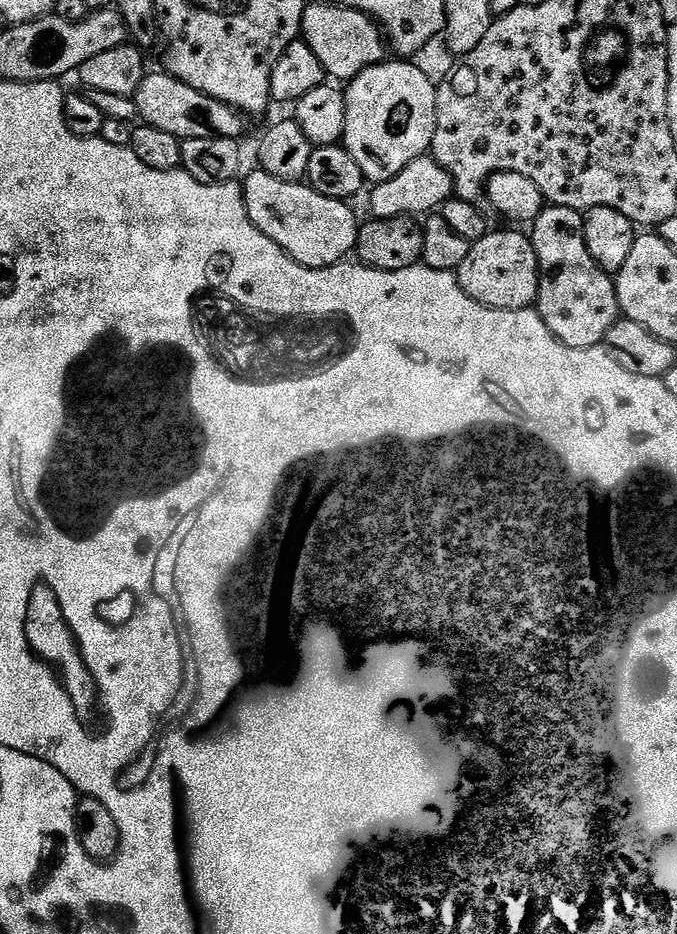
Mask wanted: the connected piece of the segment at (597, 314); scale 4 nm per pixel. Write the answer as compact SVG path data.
M545 206L538 214L538 218L532 221L530 235L540 271L538 298L534 307L536 313L542 318L542 322L546 322L546 330L550 330L550 334L554 334L554 338L558 338L560 344L571 348L601 347L606 334L610 332L610 326L614 326L614 322L621 319L620 307L615 279L609 273L601 270L598 262L590 258L590 250L586 250L583 215L573 208Z

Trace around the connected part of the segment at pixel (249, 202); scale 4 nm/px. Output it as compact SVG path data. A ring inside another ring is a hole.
M263 170L255 171L242 180L244 201L250 222L270 242L278 242L294 262L307 268L332 268L353 255L358 219L352 213L351 203L326 198L307 183L279 180Z

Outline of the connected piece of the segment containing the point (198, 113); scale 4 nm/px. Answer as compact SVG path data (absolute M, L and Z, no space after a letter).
M163 70L149 71L142 78L134 99L137 117L143 123L154 126L154 130L166 130L166 134L174 134L180 141L190 138L230 138L239 141L244 132L245 117L235 108L194 90L194 86L186 86L186 82Z

